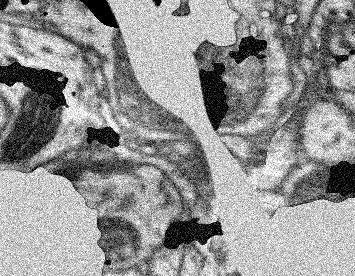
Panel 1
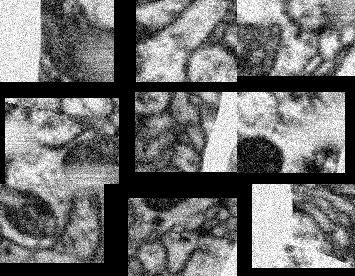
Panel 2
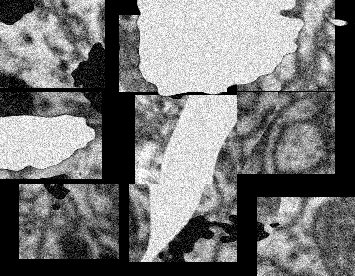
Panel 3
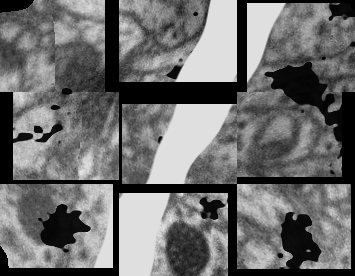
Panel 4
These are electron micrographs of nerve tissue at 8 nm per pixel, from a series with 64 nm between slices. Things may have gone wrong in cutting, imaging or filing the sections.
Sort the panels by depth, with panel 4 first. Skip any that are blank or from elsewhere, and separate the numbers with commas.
4, 2, 1, 3

